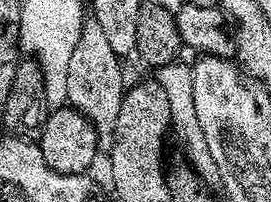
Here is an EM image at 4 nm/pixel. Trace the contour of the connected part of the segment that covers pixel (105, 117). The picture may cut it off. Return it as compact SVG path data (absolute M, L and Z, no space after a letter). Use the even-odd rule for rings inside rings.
M92 19L83 20L80 39L72 51L72 59L68 59L68 91L66 92L66 100L69 108L83 113L88 119L88 123L92 123L92 127L98 136L98 148L102 151L109 150L116 131L116 115L120 115L120 103L124 92L122 65L123 62L116 55L116 51L112 51L112 46L108 44L108 39L104 35L104 30L100 27L100 23L96 23Z

